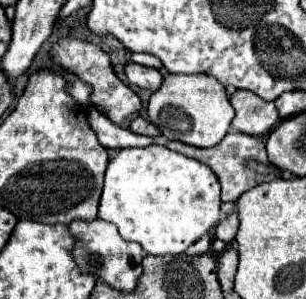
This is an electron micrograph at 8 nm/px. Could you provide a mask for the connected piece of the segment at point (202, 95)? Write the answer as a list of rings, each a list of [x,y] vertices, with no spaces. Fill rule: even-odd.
[[[167,75],[161,89],[151,95],[147,113],[163,137],[195,147],[219,145],[235,117],[235,109],[229,103],[225,87],[207,75]]]

